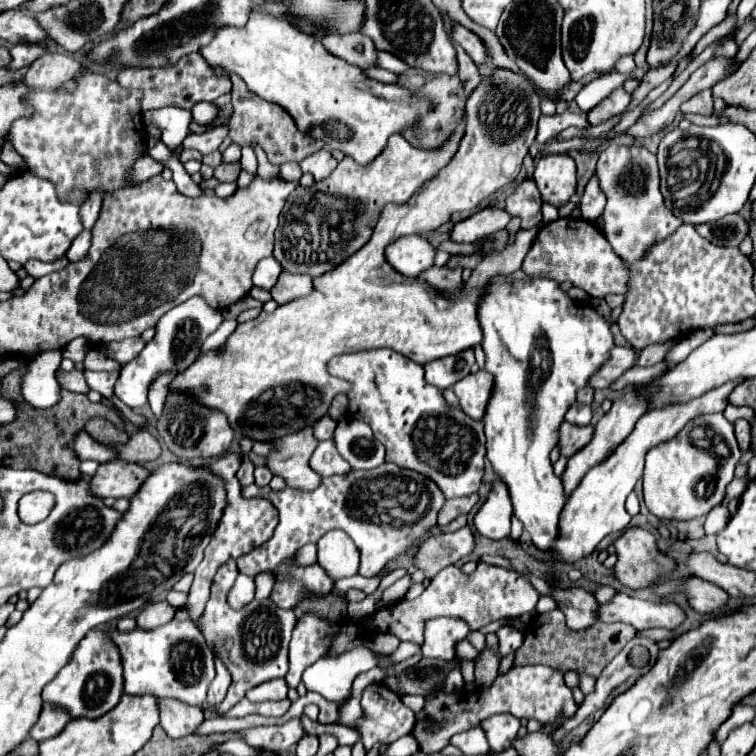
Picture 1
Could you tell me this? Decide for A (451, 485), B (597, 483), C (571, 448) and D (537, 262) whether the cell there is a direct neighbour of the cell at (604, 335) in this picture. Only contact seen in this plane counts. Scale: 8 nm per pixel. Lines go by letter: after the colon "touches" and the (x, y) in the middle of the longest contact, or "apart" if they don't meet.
A: touches (485, 437)
B: touches (558, 525)
C: touches (559, 433)
D: touches (546, 278)

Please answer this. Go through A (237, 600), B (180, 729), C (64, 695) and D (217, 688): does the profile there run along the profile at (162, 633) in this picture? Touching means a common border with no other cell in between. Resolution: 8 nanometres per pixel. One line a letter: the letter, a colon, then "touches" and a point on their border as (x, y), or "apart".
A: apart
B: touches (180, 700)
C: touches (120, 659)
D: touches (214, 676)

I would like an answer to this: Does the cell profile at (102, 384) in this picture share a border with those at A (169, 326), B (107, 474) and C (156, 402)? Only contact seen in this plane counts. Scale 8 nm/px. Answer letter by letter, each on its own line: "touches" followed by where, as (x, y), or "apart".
A: touches (115, 382)
B: apart
C: apart

